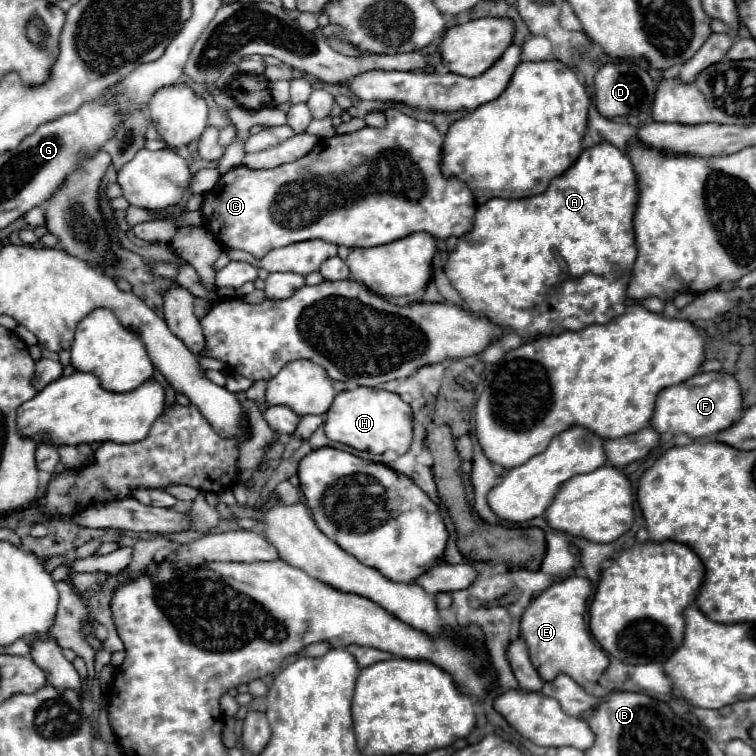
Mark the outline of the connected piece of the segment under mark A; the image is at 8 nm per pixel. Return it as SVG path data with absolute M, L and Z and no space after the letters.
M598 143L584 149L576 165L556 177L546 193L524 199L490 199L474 215L474 231L458 239L456 249L446 261L446 275L462 295L468 309L486 315L518 335L558 335L560 307L562 331L584 329L586 325L606 323L624 313L626 287L636 261L632 219L638 205L638 181L632 161L612 143Z

